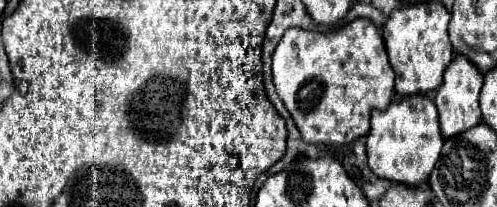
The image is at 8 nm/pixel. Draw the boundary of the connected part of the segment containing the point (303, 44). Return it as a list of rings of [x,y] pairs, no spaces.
[[[354,19],[330,33],[290,27],[272,55],[272,75],[278,97],[312,145],[352,143],[366,135],[370,111],[390,105],[396,77],[380,29],[370,19]]]

